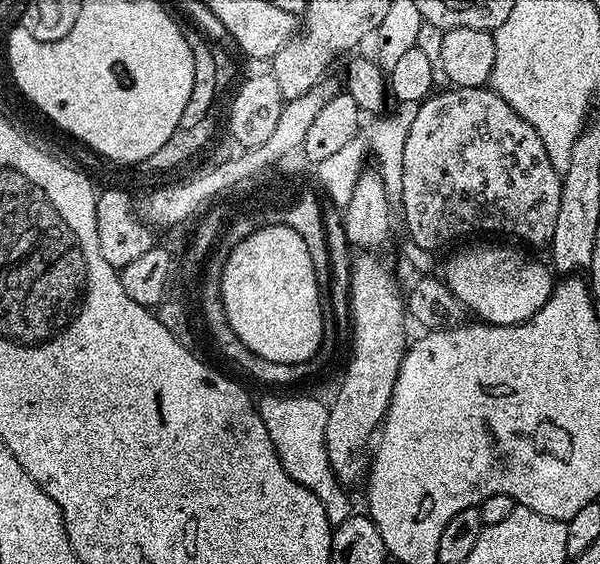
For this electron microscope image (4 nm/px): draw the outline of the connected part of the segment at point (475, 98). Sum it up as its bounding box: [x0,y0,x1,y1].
[398,86,562,253]

